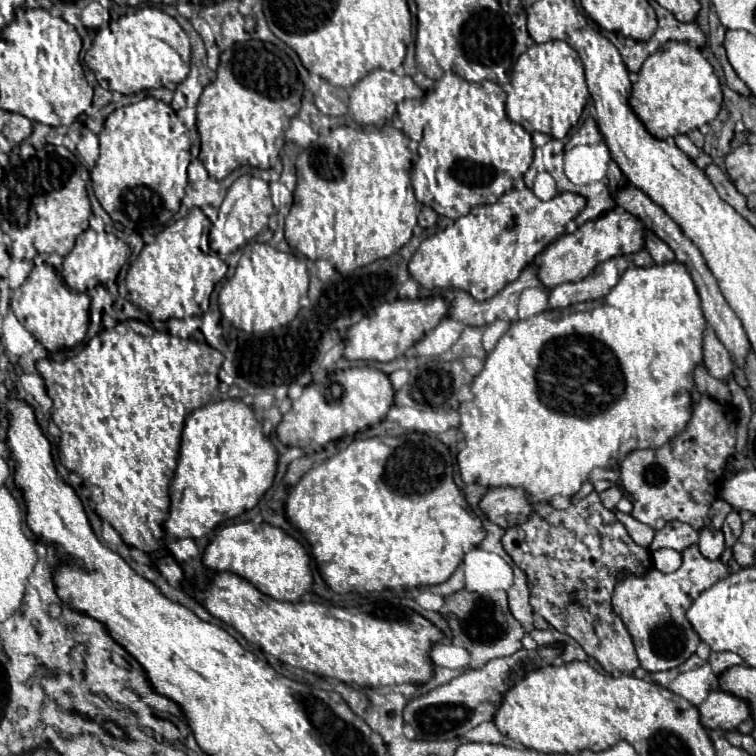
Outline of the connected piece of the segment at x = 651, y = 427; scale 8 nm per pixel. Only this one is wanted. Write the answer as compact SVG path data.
M660 264L650 268L628 268L620 282L604 296L602 300L577 303L562 310L544 310L528 320L512 322L504 336L498 340L492 352L488 352L484 360L484 370L474 376L472 392L474 398L470 402L460 404L460 432L466 438L466 448L458 452L458 466L464 482L482 484L488 488L494 486L522 486L530 498L530 502L550 502L556 494L574 496L582 482L588 480L592 468L614 468L622 462L622 456L628 456L634 448L660 448L670 438L678 436L690 420L690 390L694 386L692 372L698 364L702 364L702 356L698 356L698 348L702 348L702 328L706 328L706 320L702 316L698 292L684 264Z

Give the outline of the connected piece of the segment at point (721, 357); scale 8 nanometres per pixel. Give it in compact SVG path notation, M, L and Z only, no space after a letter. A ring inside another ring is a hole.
M712 328L704 330L704 366L714 378L724 382L732 376L732 368L734 368L730 354L722 346L722 342L716 338Z

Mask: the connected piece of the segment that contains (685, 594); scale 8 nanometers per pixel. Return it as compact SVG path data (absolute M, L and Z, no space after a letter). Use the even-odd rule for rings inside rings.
M696 544L682 552L682 566L672 574L658 572L656 568L652 568L644 576L620 572L620 580L614 588L612 606L614 612L622 618L624 626L628 628L632 642L638 644L636 654L644 670L658 672L676 668L696 652L700 636L688 622L686 610L702 590L710 588L714 582L726 576L726 564L722 564L720 560L712 562L704 558Z

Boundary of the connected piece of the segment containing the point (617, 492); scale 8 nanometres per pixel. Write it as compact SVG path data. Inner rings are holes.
M614 484L614 486L610 486L608 490L600 492L600 500L602 500L602 504L604 504L608 510L614 510L620 498L622 498L622 488L620 488L618 484Z

